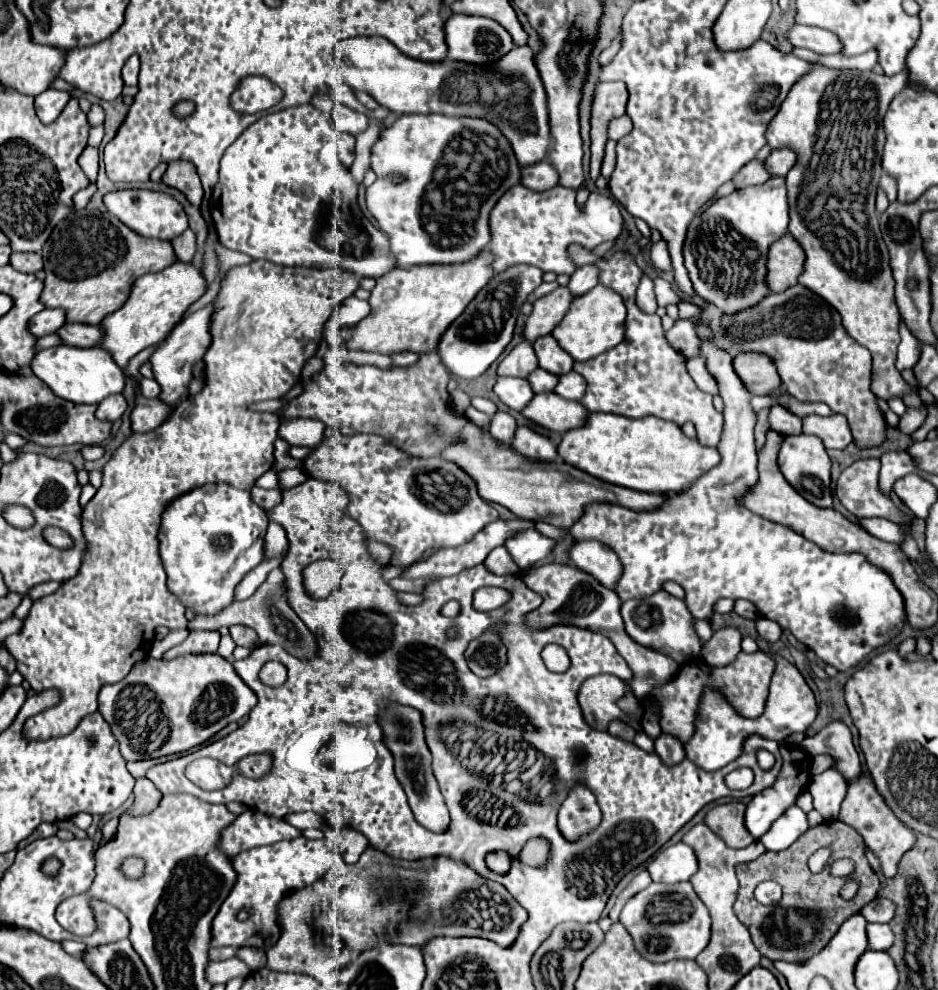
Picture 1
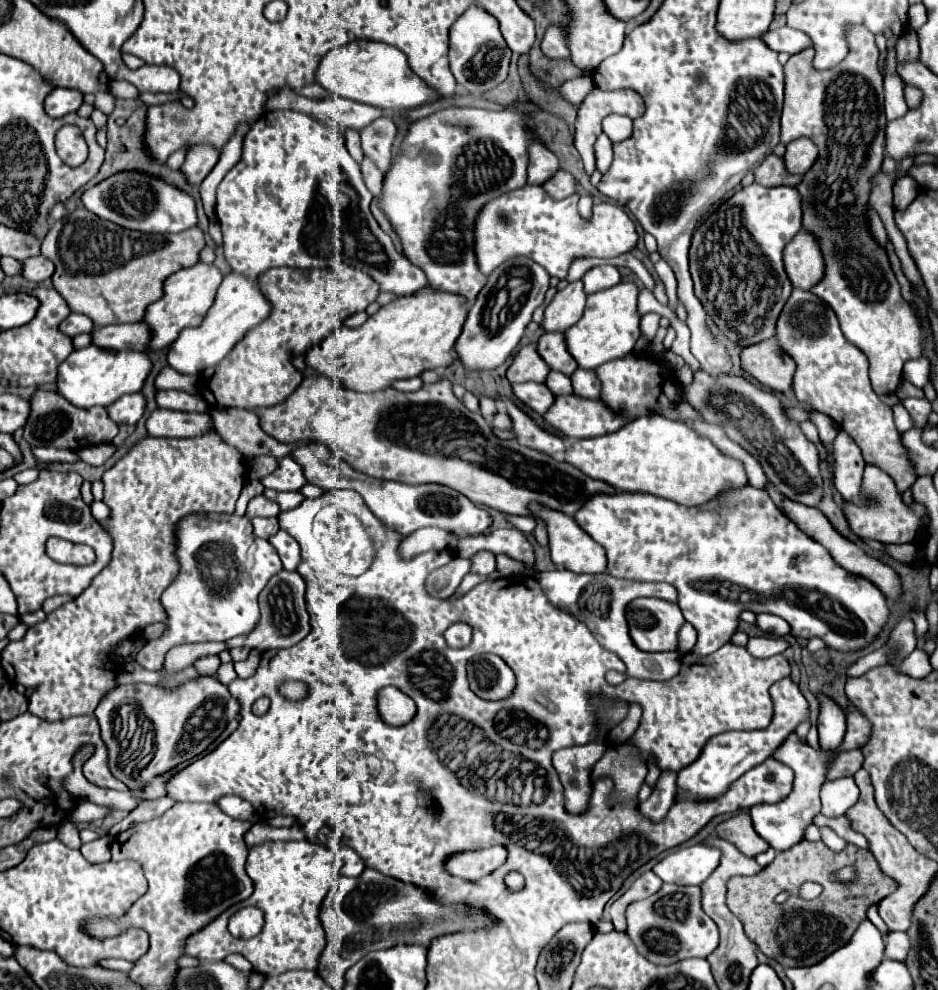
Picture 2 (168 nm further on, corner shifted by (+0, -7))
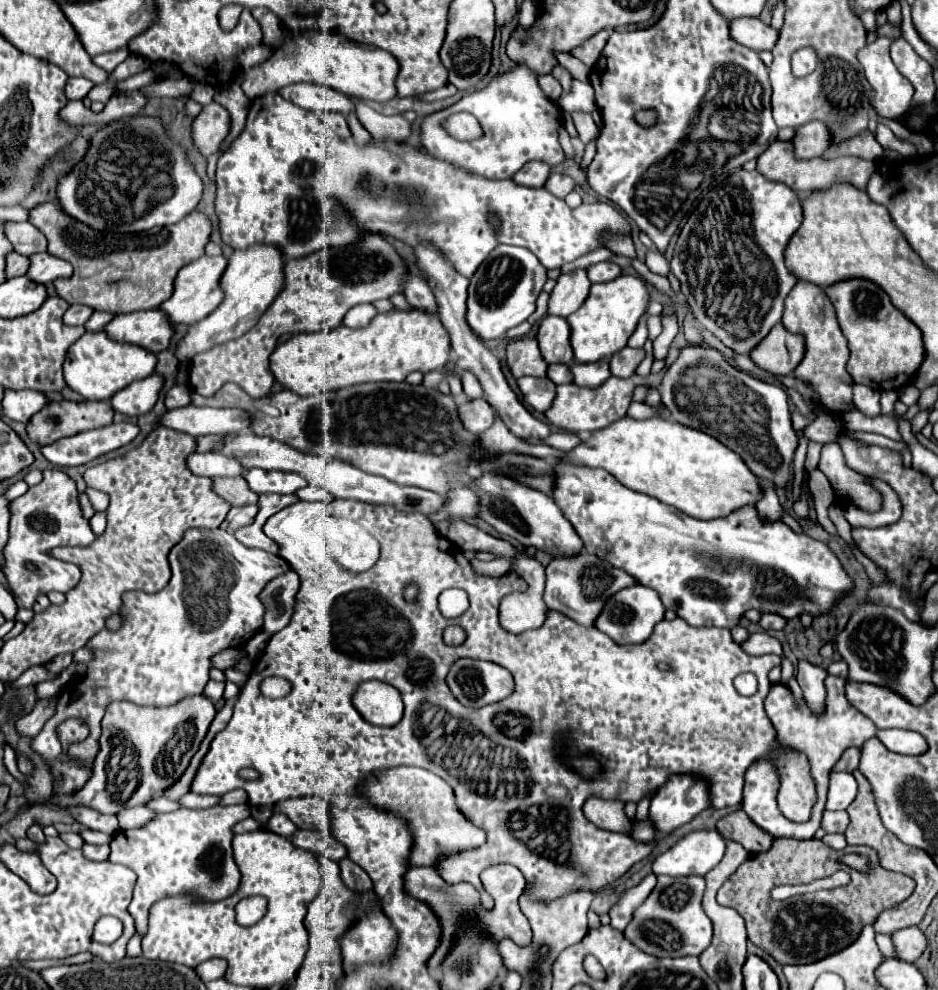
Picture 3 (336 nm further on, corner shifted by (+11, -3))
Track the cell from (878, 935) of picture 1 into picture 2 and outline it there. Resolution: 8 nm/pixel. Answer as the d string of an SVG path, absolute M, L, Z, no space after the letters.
M889 933L885 941L885 957L895 961L905 961L907 953L911 951L911 939L907 933Z

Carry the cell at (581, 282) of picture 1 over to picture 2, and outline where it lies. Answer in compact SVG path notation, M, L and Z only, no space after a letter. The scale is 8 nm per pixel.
M599 265L583 275L587 293L597 293L601 289L609 289L609 287L617 285L619 281L621 281L621 275L619 275L617 267L613 267L613 265Z

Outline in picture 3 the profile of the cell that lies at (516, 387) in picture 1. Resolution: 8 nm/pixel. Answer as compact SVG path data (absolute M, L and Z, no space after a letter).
M520 377L518 381L518 389L526 401L526 405L530 405L532 409L544 413L556 395L556 385L546 379L546 377Z

